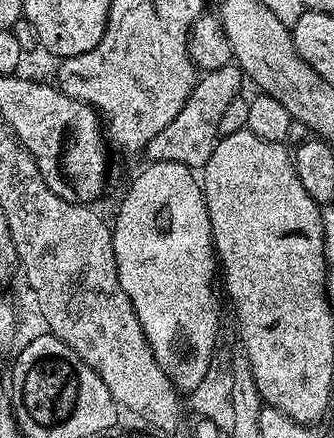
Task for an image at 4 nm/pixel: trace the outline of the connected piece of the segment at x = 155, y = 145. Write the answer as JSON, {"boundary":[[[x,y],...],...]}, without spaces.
{"boundary":[[[236,65],[204,72],[193,87],[191,97],[187,97],[183,109],[179,109],[175,121],[171,121],[163,133],[155,133],[155,137],[151,137],[143,152],[144,158],[155,163],[178,163],[194,169],[204,168],[219,138],[219,116],[227,110],[227,105],[231,105],[233,99],[242,94],[241,83],[241,68]]]}

